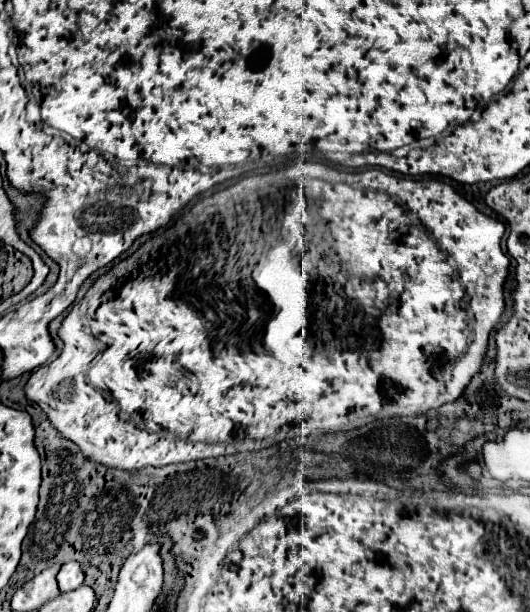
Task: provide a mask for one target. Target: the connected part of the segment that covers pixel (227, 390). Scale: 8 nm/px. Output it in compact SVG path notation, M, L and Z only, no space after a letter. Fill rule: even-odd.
M303 159L295 160L290 165L267 174L242 177L237 184L199 200L187 214L175 220L173 226L153 236L135 254L131 254L127 260L117 262L105 276L99 278L83 298L83 302L77 304L73 312L65 318L59 330L59 336L65 342L65 352L61 352L59 358L37 368L31 374L25 386L25 394L29 400L35 400L47 412L51 424L65 438L75 442L81 448L81 452L89 456L89 460L123 470L167 466L211 456L227 456L245 450L261 450L289 436L343 432L361 428L381 418L423 414L429 408L439 408L445 402L457 400L463 388L467 386L469 378L481 366L491 328L499 322L505 310L503 284L509 268L509 258L501 250L503 232L503 222L499 222L493 216L481 214L471 202L467 202L449 184L441 180L413 180L395 176L376 167L373 170L368 168L365 172L349 174L322 162ZM297 200L303 206L301 224L305 230L305 244L301 252L293 252L293 262L305 272L307 278L307 324L299 334L299 346L283 346L283 340L273 340L273 344L269 344L269 320L275 314L275 306L269 304L269 294L257 284L255 278L259 270L259 260L267 256L269 248L273 248L279 240L283 220L289 216L291 210L295 210Z

